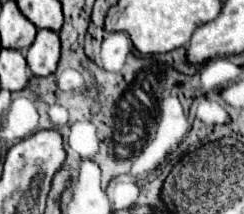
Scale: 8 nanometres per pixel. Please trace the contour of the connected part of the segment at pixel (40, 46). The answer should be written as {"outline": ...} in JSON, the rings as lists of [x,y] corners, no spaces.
{"outline":[[[49,28],[37,32],[35,42],[25,52],[27,66],[35,76],[49,76],[59,62],[59,34]]]}

